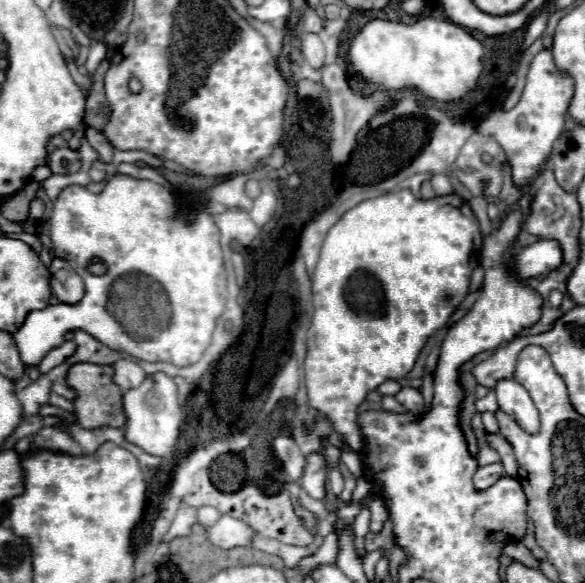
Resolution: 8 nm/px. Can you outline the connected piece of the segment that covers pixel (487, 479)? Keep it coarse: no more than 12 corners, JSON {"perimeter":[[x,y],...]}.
{"perimeter":[[500,463],[480,467],[474,473],[474,487],[484,490],[504,475]]}

